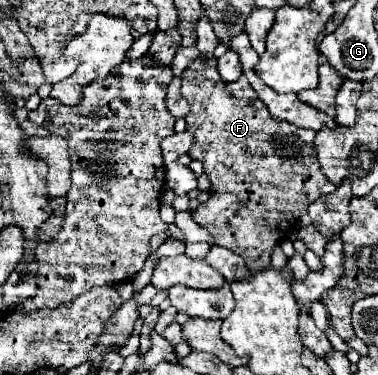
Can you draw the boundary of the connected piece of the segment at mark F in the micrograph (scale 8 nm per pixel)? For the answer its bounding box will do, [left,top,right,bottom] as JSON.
[180,57,336,273]

